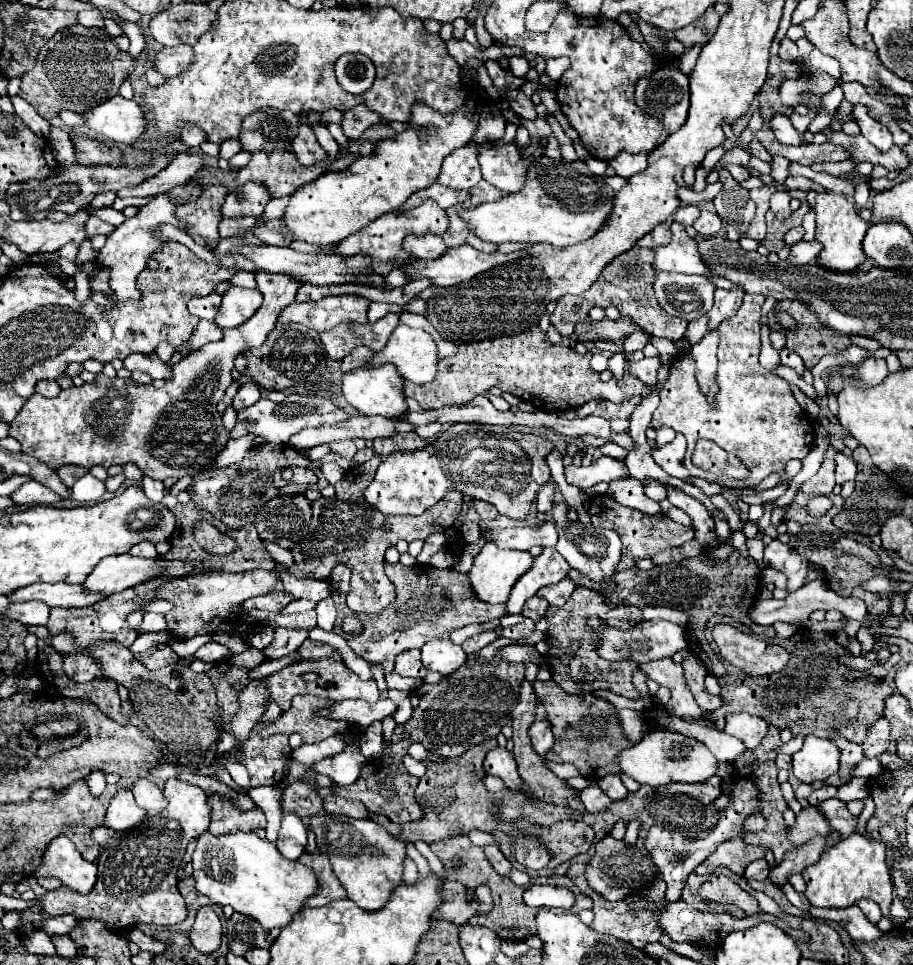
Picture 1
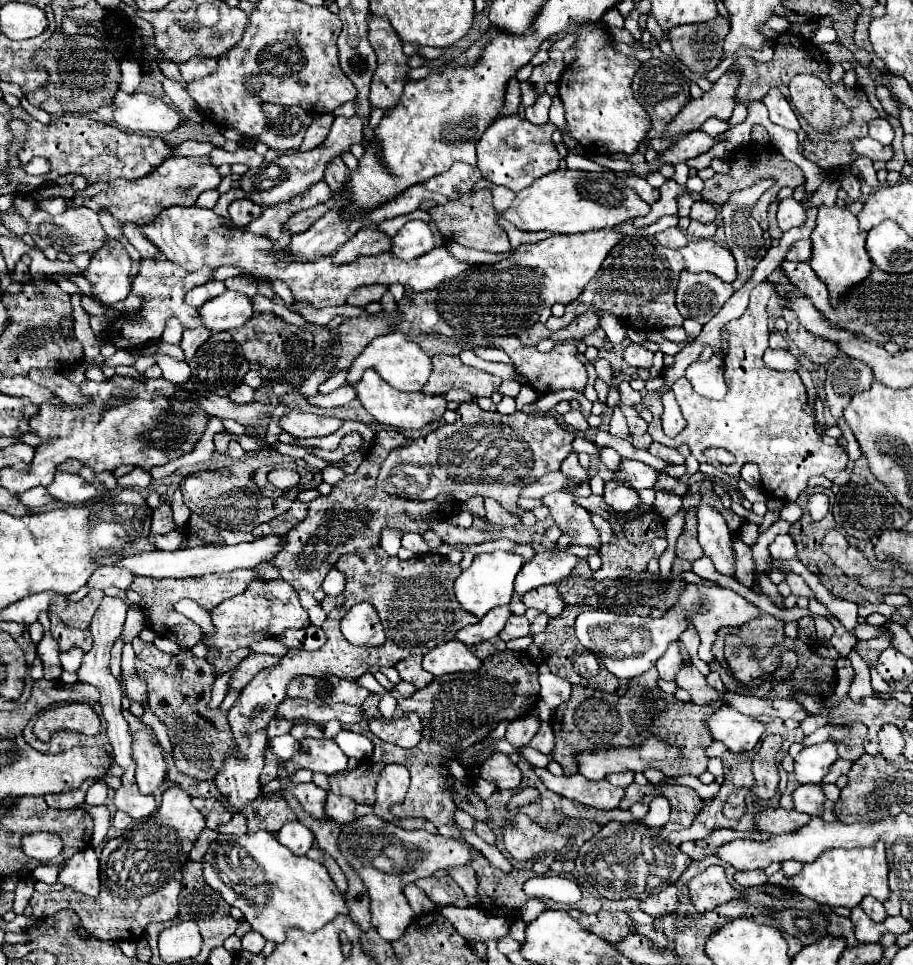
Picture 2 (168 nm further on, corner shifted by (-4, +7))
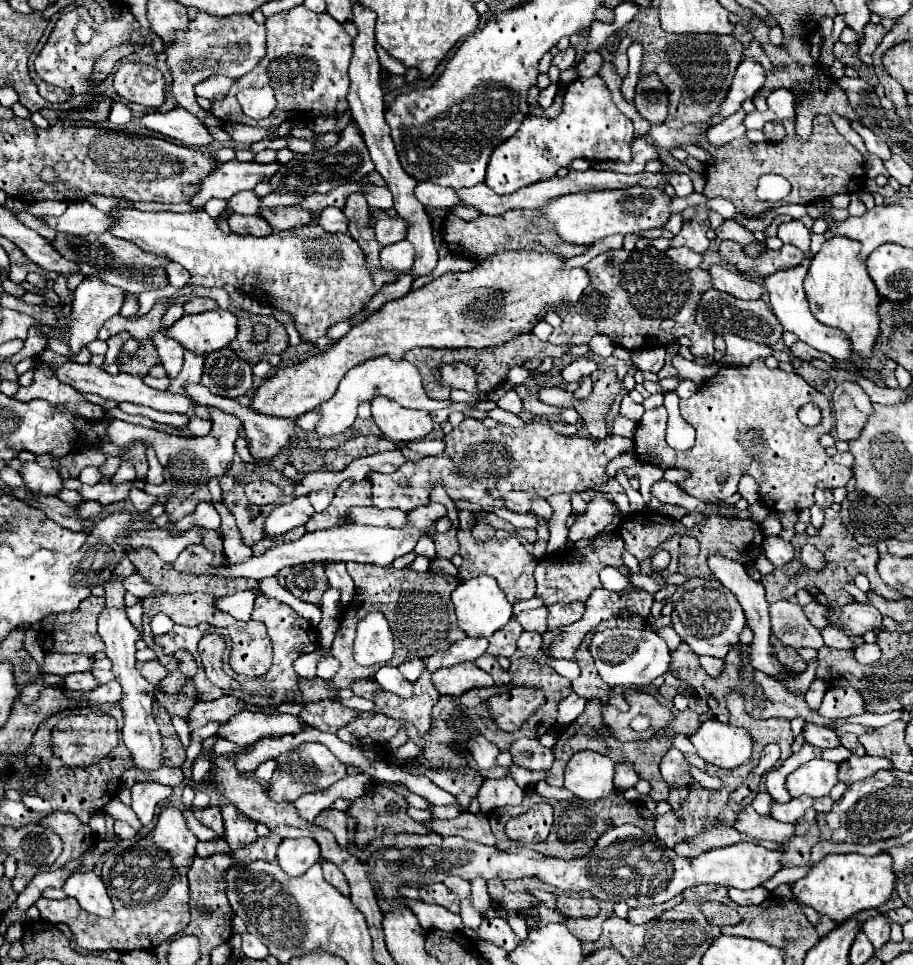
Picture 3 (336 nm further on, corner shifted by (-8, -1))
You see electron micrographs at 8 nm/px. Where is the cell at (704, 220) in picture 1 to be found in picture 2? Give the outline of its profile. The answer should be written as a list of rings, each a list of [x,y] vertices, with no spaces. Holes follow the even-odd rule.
[[[692,221],[690,227],[686,229],[686,233],[692,235],[692,237],[696,237],[696,239],[708,239],[708,237],[714,237],[716,225],[714,225],[714,223],[702,225],[702,223],[698,223],[698,221]]]

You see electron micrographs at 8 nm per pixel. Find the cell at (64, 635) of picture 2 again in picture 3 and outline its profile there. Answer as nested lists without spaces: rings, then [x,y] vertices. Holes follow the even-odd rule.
[[[46,653],[44,665],[40,667],[40,673],[52,673],[52,675],[70,675],[78,671],[88,671],[92,667],[94,659],[86,655],[60,655],[60,653]]]

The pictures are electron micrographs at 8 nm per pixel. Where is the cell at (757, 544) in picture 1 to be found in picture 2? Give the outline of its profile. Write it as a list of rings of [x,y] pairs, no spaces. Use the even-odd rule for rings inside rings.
[[[782,569],[782,571],[786,575],[786,583],[788,583],[792,595],[802,595],[802,597],[808,597],[808,599],[814,597],[814,593],[808,589],[808,585],[804,583],[804,579],[800,575],[796,575],[796,573],[788,571],[788,569]]]

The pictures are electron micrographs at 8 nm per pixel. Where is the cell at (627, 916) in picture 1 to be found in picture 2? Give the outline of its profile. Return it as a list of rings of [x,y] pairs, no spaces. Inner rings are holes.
[[[628,899],[628,901],[606,901],[604,909],[594,915],[582,915],[578,923],[586,931],[594,931],[598,937],[608,939],[610,943],[620,943],[628,935],[634,933],[634,919],[628,915],[628,909],[640,907],[642,901]]]

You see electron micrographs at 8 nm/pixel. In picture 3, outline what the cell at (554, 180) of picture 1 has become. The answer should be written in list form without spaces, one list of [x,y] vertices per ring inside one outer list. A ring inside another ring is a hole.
[[[630,187],[620,191],[588,191],[576,195],[564,195],[548,203],[544,215],[550,223],[554,223],[556,233],[576,245],[592,245],[608,235],[628,235],[640,233],[646,229],[662,227],[670,219],[670,197],[658,189]]]

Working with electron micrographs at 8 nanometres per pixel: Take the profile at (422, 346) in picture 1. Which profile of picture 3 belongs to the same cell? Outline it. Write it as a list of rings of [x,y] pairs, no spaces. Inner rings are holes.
[[[376,357],[370,361],[364,361],[360,365],[356,365],[342,381],[338,391],[334,393],[332,399],[328,399],[326,403],[322,403],[320,409],[320,421],[316,423],[314,433],[318,437],[332,437],[332,435],[340,435],[346,429],[352,427],[352,423],[356,421],[358,413],[358,405],[360,403],[372,403],[374,397],[388,397],[390,401],[400,403],[406,409],[422,409],[422,411],[438,411],[444,409],[444,401],[434,401],[424,393],[422,387],[422,377],[418,367],[414,367],[414,363],[402,359],[402,361],[392,361],[388,357]]]

